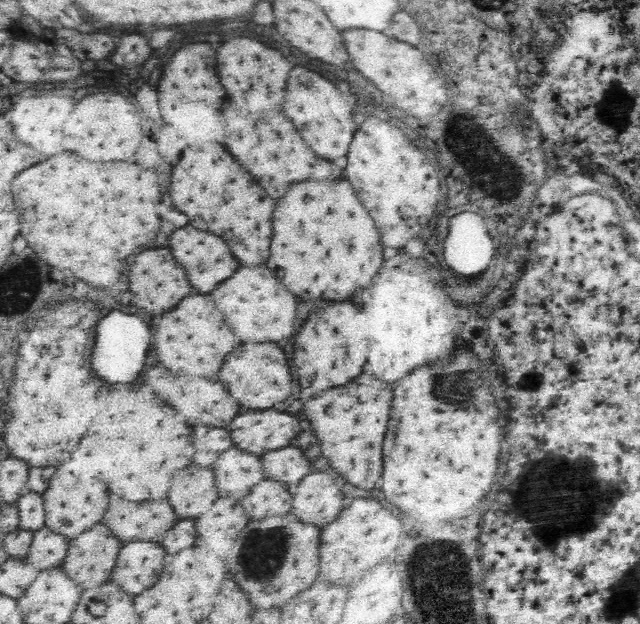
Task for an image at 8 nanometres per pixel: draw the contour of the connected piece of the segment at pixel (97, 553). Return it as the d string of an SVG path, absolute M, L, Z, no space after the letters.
M96 525L90 531L85 531L75 538L68 540L68 549L63 564L60 566L70 579L77 583L82 590L98 587L111 579L114 566L116 565L117 555L122 546L122 542L106 525Z

